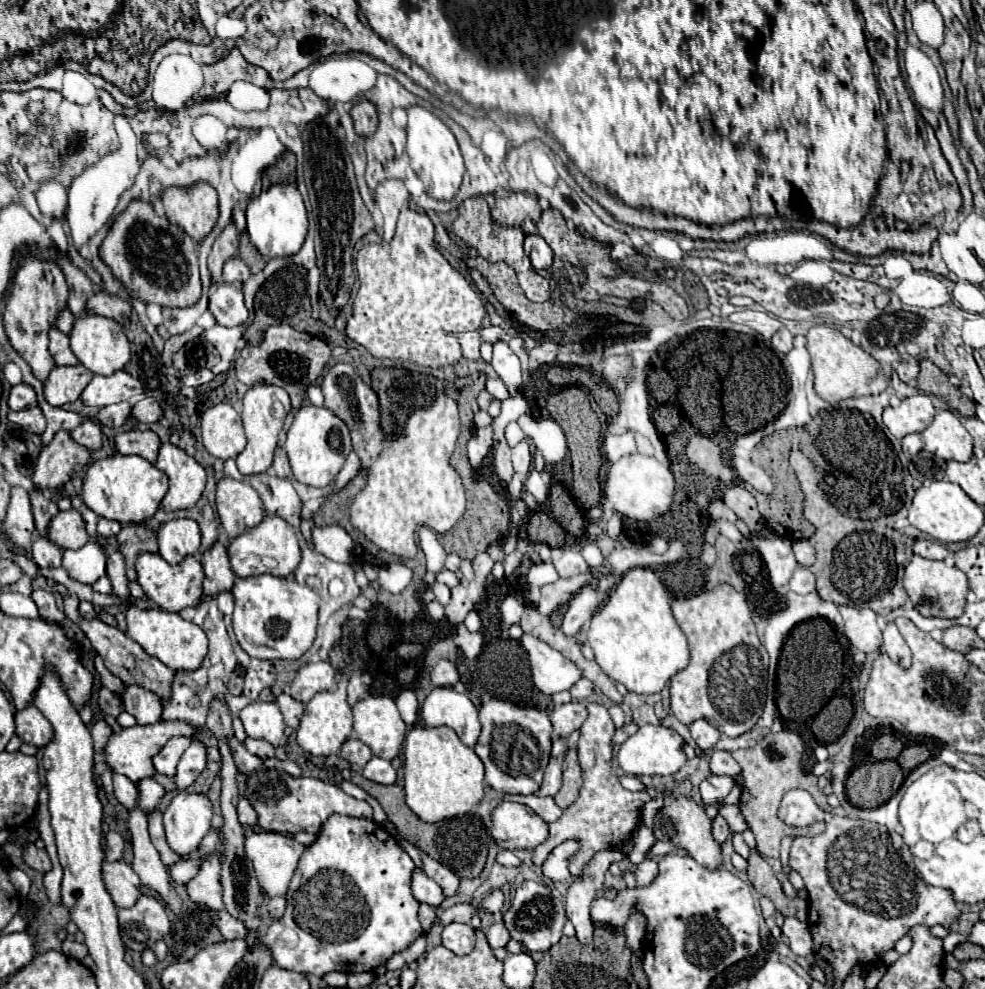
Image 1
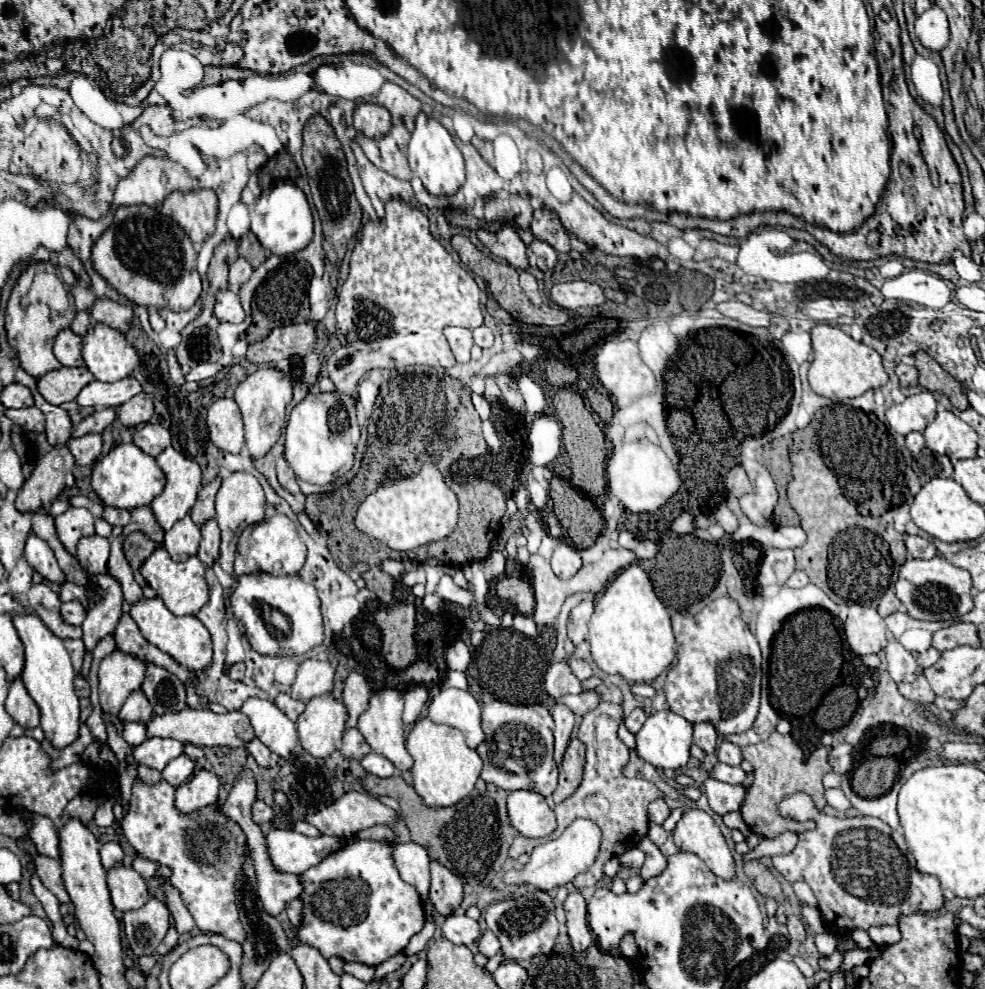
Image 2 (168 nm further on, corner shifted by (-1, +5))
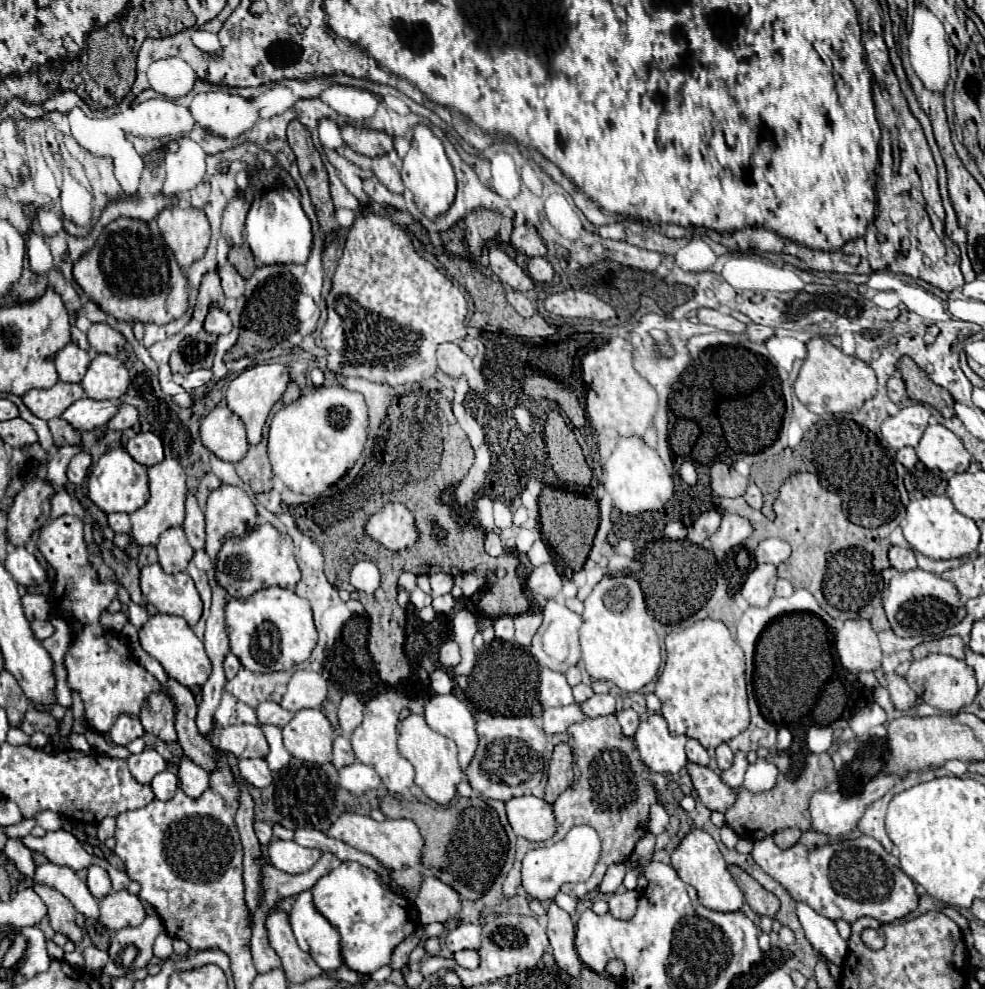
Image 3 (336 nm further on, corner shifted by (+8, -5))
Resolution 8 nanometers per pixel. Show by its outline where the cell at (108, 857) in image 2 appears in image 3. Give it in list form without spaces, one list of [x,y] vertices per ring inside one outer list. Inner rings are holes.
[[[91,865],[89,871],[87,871],[87,887],[89,887],[89,891],[95,899],[107,897],[111,893],[109,873],[99,865]]]

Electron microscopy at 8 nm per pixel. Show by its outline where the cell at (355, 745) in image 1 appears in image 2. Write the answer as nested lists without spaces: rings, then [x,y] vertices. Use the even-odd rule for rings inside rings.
[[[346,729],[344,731],[344,741],[342,741],[342,747],[340,747],[340,753],[344,753],[344,757],[360,761],[370,751],[372,751],[370,745],[366,743],[366,739],[362,737],[362,733],[358,729]]]

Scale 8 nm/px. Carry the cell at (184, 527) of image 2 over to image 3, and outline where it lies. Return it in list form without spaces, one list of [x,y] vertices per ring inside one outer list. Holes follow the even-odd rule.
[[[181,527],[167,529],[157,543],[157,551],[159,551],[159,563],[163,571],[171,575],[185,571],[187,563],[193,557],[193,547],[189,545],[185,531]]]

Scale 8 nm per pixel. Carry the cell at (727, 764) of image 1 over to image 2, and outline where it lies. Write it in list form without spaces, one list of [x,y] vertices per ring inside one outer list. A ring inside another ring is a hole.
[[[722,741],[722,745],[716,749],[716,755],[718,755],[718,761],[726,763],[726,765],[740,765],[742,763],[740,747],[734,743],[728,743],[728,741]]]

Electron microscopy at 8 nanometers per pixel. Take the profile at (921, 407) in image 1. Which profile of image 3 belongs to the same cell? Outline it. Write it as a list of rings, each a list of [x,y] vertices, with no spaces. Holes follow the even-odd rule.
[[[921,403],[903,407],[895,417],[889,417],[883,421],[881,425],[881,433],[883,439],[893,447],[893,449],[901,449],[901,447],[917,447],[927,423],[929,423],[929,409]]]

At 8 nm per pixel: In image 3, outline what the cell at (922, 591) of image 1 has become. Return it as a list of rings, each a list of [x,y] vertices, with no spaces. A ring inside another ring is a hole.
[[[889,567],[883,571],[885,589],[881,593],[881,603],[885,615],[891,623],[891,629],[897,637],[915,637],[915,635],[941,635],[945,629],[957,625],[965,617],[965,607],[961,607],[959,593],[953,583],[941,579],[939,575],[927,573],[923,569],[897,571]]]

